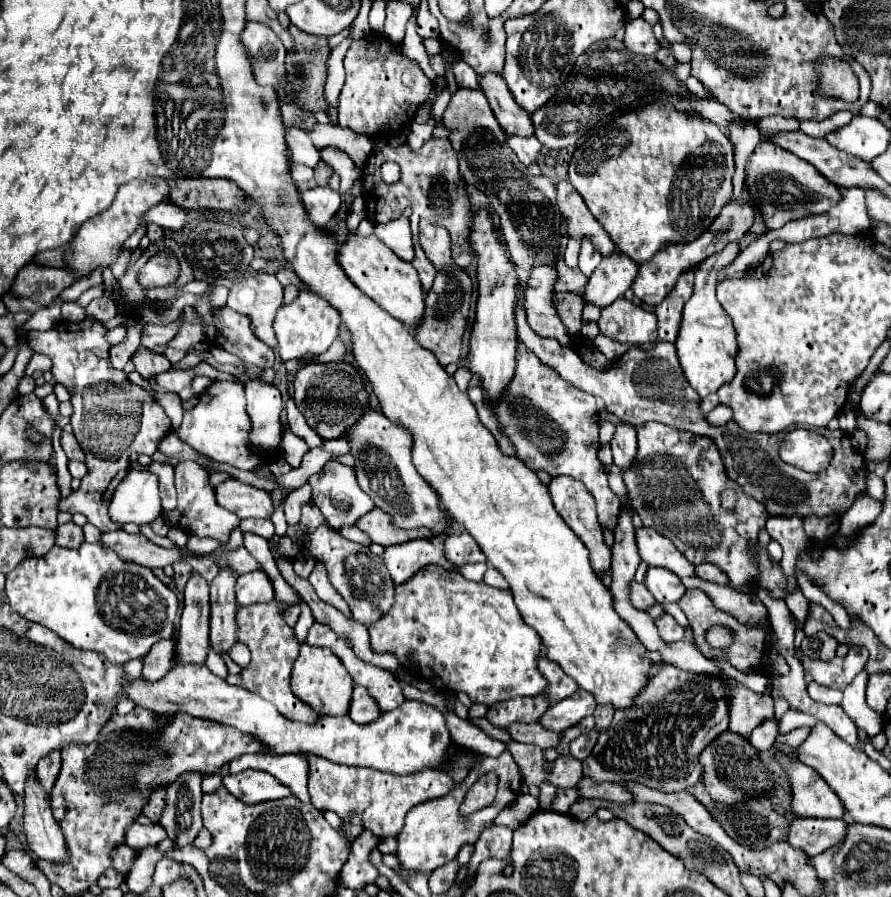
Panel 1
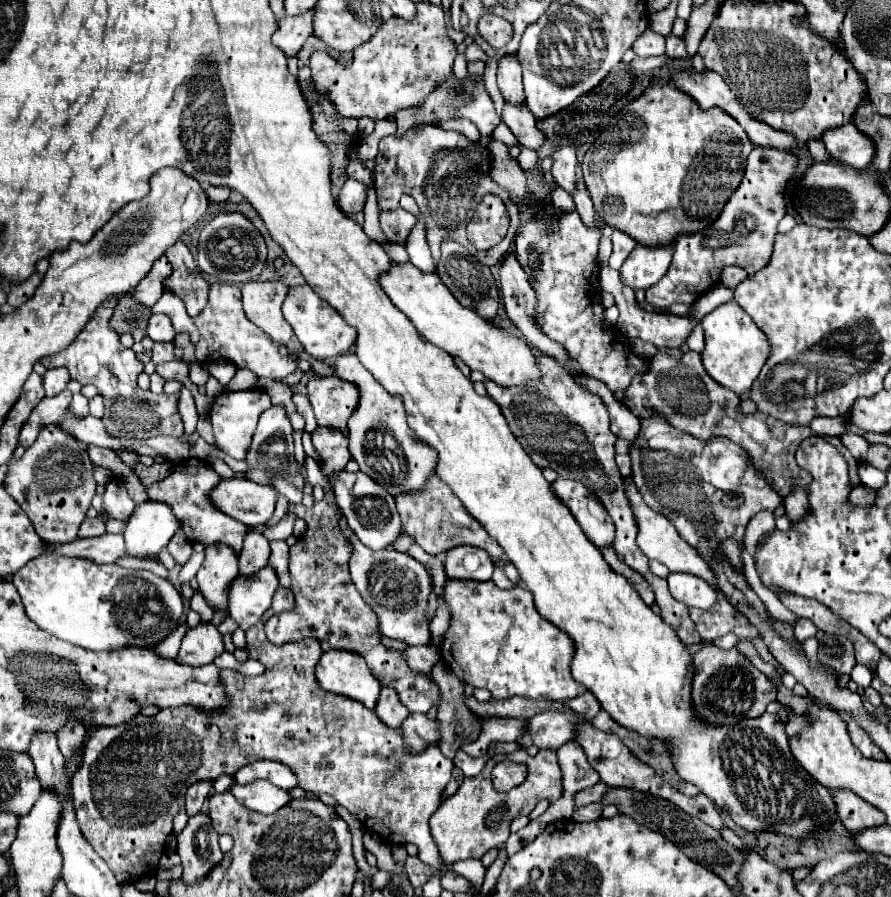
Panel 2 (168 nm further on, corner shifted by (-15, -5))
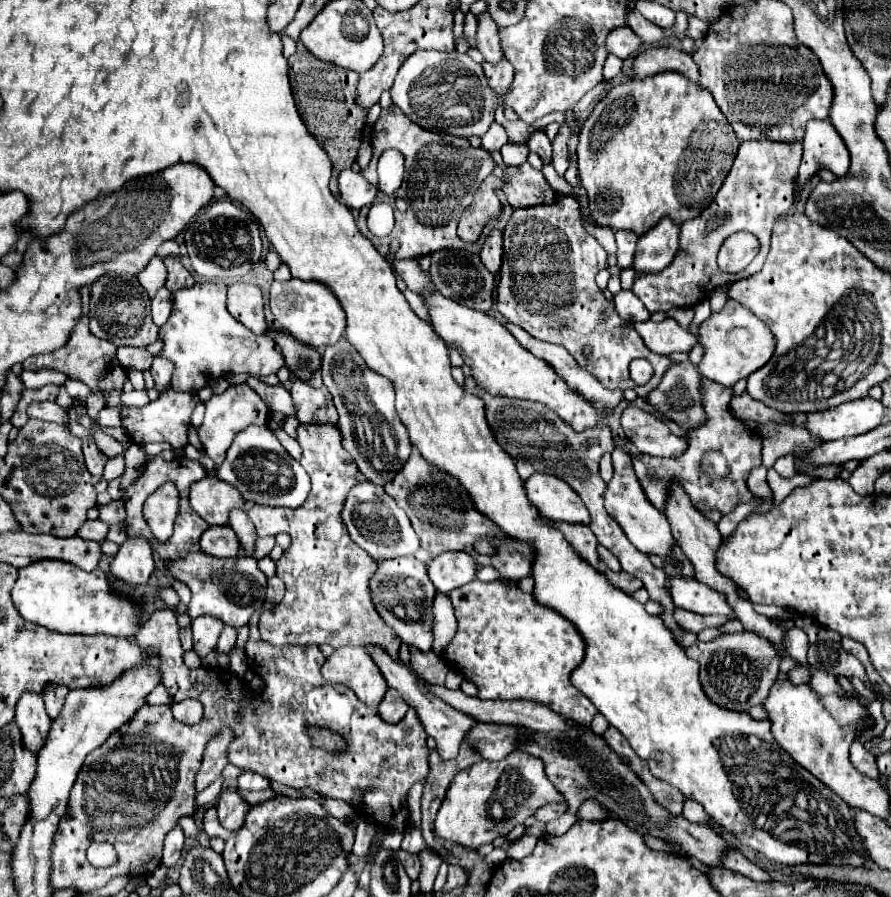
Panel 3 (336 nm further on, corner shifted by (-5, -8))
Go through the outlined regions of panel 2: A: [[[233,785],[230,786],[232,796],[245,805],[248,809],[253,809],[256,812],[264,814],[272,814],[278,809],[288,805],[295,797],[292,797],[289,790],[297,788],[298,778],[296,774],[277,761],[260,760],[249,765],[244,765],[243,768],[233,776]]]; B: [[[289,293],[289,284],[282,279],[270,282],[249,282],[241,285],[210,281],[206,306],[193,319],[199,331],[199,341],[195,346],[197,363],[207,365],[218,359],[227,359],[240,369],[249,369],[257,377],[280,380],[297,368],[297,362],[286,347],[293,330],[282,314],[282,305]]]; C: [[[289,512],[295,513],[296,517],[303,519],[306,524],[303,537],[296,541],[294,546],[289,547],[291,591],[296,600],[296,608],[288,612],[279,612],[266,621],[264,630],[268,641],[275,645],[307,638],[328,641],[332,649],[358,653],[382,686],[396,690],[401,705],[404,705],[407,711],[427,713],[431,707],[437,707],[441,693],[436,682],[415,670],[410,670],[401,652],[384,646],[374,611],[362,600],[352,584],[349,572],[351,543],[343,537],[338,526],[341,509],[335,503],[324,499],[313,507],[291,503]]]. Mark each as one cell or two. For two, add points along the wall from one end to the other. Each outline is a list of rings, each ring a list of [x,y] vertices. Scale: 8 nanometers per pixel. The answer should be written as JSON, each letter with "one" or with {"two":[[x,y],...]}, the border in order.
{"A":{"two":[[234,782],[245,783],[263,778],[288,791]]},"B":{"two":[[240,285],[243,312],[273,340],[285,346]]},"C":"one"}

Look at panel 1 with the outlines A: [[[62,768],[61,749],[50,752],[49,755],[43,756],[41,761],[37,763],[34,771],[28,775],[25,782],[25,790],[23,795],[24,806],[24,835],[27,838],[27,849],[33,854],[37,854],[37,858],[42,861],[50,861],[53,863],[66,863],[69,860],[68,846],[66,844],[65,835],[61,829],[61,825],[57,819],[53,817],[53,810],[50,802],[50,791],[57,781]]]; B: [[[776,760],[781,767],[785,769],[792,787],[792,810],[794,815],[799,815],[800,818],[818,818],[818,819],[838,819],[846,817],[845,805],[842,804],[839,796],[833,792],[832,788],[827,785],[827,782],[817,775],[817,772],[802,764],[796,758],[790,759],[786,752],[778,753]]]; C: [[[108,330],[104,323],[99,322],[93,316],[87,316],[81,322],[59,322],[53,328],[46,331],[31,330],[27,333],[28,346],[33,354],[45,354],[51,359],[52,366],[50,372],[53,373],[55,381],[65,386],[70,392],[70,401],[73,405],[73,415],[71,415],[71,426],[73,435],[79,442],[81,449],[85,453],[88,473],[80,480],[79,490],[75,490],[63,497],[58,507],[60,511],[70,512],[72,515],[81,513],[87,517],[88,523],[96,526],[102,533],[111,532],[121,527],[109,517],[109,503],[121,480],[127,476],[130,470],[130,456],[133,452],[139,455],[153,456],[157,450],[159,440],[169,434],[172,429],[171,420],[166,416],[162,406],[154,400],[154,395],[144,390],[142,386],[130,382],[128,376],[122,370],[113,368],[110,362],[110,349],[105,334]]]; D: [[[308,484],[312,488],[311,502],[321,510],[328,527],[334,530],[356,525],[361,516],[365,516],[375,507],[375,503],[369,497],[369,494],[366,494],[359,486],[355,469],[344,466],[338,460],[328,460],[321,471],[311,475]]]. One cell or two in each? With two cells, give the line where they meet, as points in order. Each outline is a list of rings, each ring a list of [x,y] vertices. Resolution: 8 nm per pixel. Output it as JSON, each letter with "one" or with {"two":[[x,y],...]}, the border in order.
{"A":{"two":[[35,770],[36,778],[49,791]]},"B":"one","C":"one","D":"one"}

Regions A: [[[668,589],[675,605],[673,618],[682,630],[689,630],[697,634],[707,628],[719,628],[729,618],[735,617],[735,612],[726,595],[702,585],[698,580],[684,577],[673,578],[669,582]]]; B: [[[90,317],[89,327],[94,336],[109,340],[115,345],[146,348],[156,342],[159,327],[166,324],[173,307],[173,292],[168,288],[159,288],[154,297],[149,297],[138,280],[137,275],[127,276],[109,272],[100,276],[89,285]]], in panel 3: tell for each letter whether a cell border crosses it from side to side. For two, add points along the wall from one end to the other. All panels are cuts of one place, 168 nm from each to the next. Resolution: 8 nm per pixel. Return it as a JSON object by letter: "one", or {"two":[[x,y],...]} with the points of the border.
{"A":{"two":[[675,607],[687,609],[698,614],[717,614],[728,618]]},"B":{"two":[[151,297],[150,314],[153,322],[159,326]]}}

